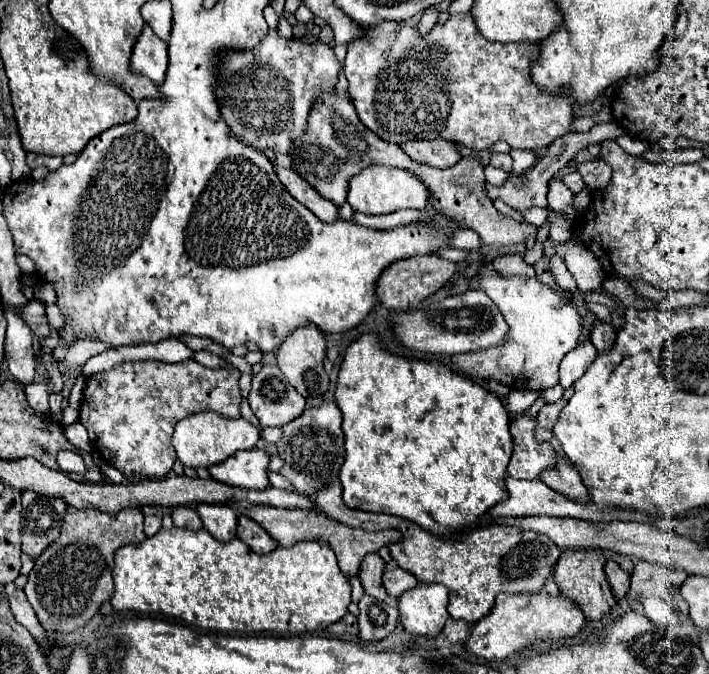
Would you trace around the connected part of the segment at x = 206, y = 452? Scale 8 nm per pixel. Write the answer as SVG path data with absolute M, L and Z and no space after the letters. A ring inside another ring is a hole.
M213 411L189 415L187 419L175 425L175 433L173 433L173 447L177 451L179 461L185 467L193 467L193 469L197 467L209 469L211 465L225 461L227 457L231 457L241 449L253 449L257 441L259 441L259 431L249 421L245 421L243 417L225 419Z

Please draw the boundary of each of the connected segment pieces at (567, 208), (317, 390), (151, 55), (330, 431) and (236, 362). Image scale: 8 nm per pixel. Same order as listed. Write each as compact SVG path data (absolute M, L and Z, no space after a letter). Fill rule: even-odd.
M551 181L549 183L549 209L559 211L563 215L571 215L573 209L573 191L567 189L561 181Z
M305 325L297 331L293 331L285 343L279 347L277 363L279 369L285 373L287 381L303 395L303 397L323 397L329 391L329 375L323 369L325 359L325 337L315 325Z
M149 25L143 27L143 33L135 43L131 55L131 69L149 77L157 85L163 83L167 71L167 43L161 41Z
M323 401L321 407L305 409L301 417L283 427L283 437L277 443L277 449L279 457L285 461L281 475L285 475L301 495L313 493L329 481L337 481L345 457L339 407L333 401Z
M229 353L224 359L227 359L227 361L234 365L242 374L253 374L252 366L247 363L245 358Z

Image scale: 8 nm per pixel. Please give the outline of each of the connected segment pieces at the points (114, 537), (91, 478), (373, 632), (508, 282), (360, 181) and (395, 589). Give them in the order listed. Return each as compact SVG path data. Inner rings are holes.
M69 507L59 539L49 545L39 559L35 559L35 567L31 569L29 581L23 589L39 617L39 623L51 633L73 633L87 625L99 611L101 603L113 595L113 553L123 545L141 541L145 541L141 509L127 507L109 515L97 509Z
M83 453L83 457L85 457L87 471L85 471L83 475L69 473L69 477L71 477L71 479L75 479L75 481L83 481L83 483L99 483L99 481L103 481L103 479L105 479L105 475L103 475L103 473L101 473L101 469L93 463L91 455L89 455L89 453Z
M363 595L361 601L359 601L359 615L357 615L357 625L359 625L359 639L361 641L379 641L383 637L387 637L395 625L399 621L399 613L395 607L383 603L383 601L375 601L375 597L371 595ZM371 605L377 605L385 615L385 623L383 625L377 625L375 621L369 619L369 607Z
M499 273L471 279L469 289L479 289L491 297L507 321L509 333L497 347L453 355L451 361L457 365L457 369L473 379L493 379L511 389L543 391L547 385L557 385L559 363L571 349L577 347L583 329L581 313L577 307L573 307L571 299L537 281L537 277L515 275L505 279Z
M371 165L369 169L363 169L363 173L357 175L353 183L349 183L349 195L347 195L347 203L355 211L367 213L367 215L385 215L399 209L425 209L427 199L429 199L429 193L425 185L417 181L417 177L413 177L411 173L405 173L403 169L393 169L383 165L381 167Z
M389 565L383 573L383 585L391 597L399 599L405 591L409 591L417 585L417 579L409 571L403 571L395 565Z

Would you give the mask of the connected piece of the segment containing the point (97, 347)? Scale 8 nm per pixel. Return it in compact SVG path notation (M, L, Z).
M75 341L71 347L65 345L57 345L51 351L51 359L59 365L63 365L63 369L77 369L81 365L85 365L85 361L97 353L107 351L109 345L101 343L101 341Z

